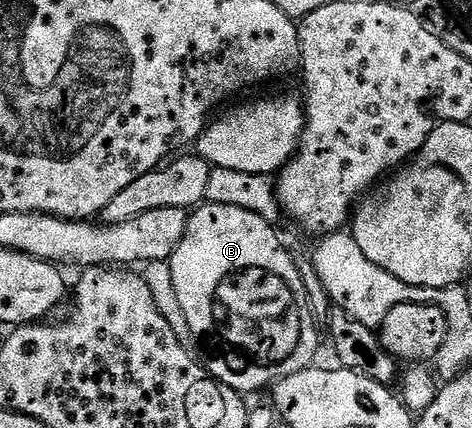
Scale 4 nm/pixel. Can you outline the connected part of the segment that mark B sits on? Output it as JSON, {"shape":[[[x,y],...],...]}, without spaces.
{"shape":[[[204,202],[194,209],[187,217],[185,234],[177,246],[177,250],[169,261],[174,289],[177,292],[178,301],[185,310],[186,321],[189,322],[189,329],[195,335],[198,351],[203,351],[202,359],[205,361],[207,373],[218,380],[226,388],[234,392],[248,394],[247,392],[259,392],[270,389],[278,380],[289,378],[291,374],[297,374],[301,370],[312,367],[316,363],[315,355],[319,352],[319,328],[315,315],[311,313],[311,307],[307,301],[307,291],[301,282],[301,274],[295,265],[296,257],[287,253],[285,245],[279,241],[275,233],[276,225],[265,219],[259,213],[253,213],[238,206],[217,205]]]}

